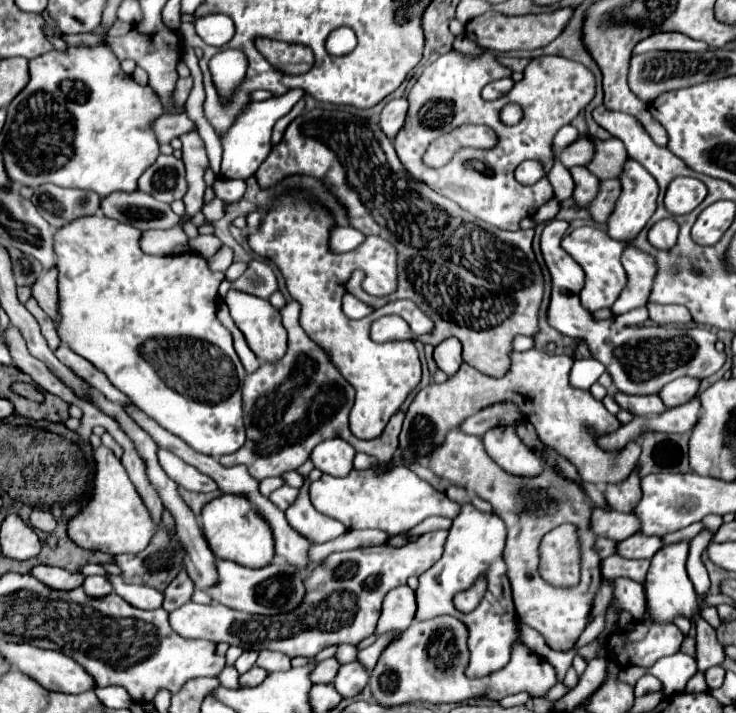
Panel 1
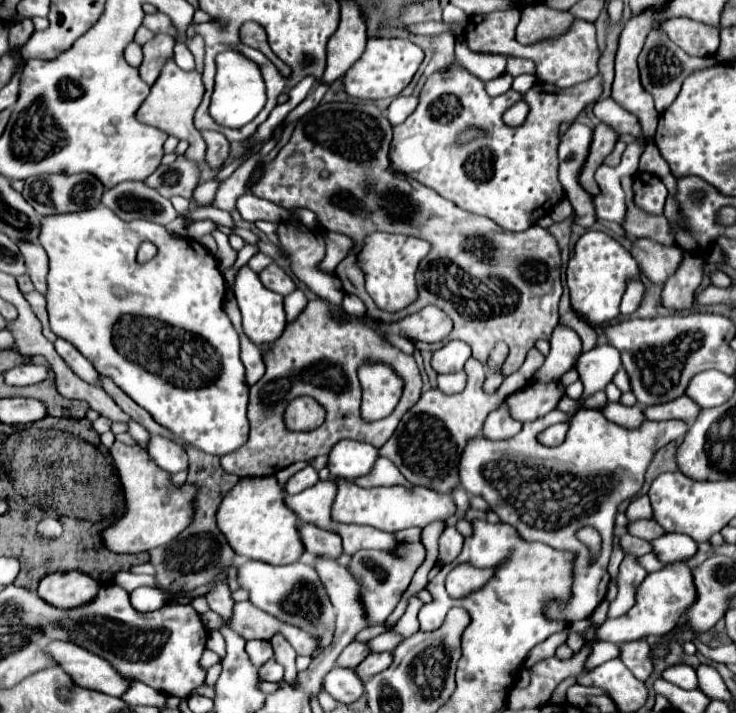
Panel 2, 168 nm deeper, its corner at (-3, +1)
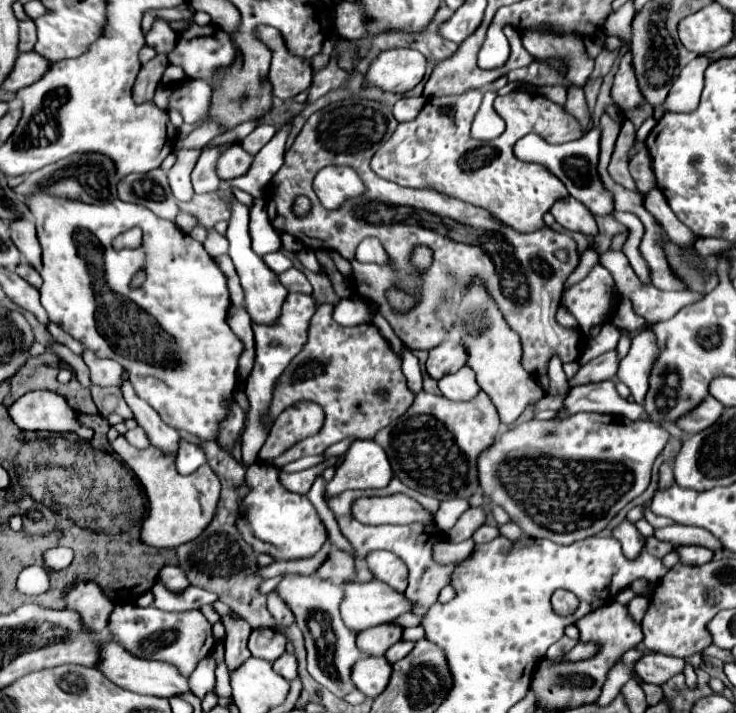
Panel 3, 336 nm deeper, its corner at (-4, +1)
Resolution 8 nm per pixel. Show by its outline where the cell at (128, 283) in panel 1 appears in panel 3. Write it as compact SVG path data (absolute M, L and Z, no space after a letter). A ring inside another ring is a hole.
M34 192L26 198L26 206L34 216L42 246L40 276L44 284L40 294L48 318L82 342L84 348L96 350L98 356L112 358L128 370L138 396L146 400L166 424L176 430L188 430L200 440L216 440L220 420L224 420L232 402L242 342L226 322L230 308L226 276L208 256L204 246L180 232L174 222L158 218L142 204L122 200L110 204L84 204L46 192ZM130 226L142 228L142 246L114 250L112 240ZM140 270L144 270L146 280L140 288L132 288L130 280Z

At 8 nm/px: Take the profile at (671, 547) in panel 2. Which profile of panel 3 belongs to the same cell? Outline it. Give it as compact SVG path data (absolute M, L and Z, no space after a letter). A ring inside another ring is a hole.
M678 546L676 550L684 564L706 564L714 558L714 552L702 546Z

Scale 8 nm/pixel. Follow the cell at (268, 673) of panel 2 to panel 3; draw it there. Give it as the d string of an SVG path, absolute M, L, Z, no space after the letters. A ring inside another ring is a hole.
M284 652L284 656L280 656L276 662L274 662L274 670L282 676L286 676L286 680L294 680L298 676L296 672L298 668L298 662L296 662L296 656L294 654L288 654Z

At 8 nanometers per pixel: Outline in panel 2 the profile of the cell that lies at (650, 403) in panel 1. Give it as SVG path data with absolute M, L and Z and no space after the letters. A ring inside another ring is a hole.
M679 396L675 400L663 402L663 404L655 404L655 406L647 406L643 408L643 414L647 420L671 420L671 418L679 418L685 422L693 422L697 418L701 408L697 408L697 404L693 404L693 400L689 400L687 396Z

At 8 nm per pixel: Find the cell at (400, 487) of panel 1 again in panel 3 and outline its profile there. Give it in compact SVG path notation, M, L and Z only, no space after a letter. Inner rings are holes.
M402 494L356 500L354 516L364 524L412 524L414 520L432 518L416 500Z

